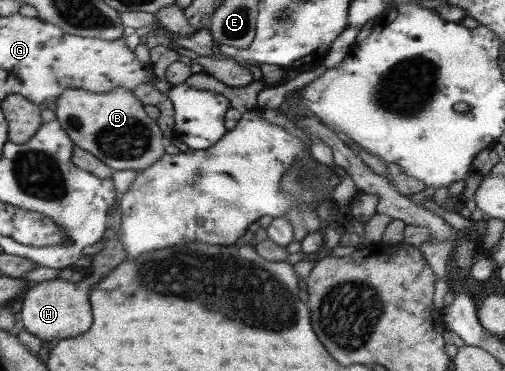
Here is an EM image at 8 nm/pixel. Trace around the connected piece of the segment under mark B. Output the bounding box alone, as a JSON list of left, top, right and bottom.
[54,86,165,171]

